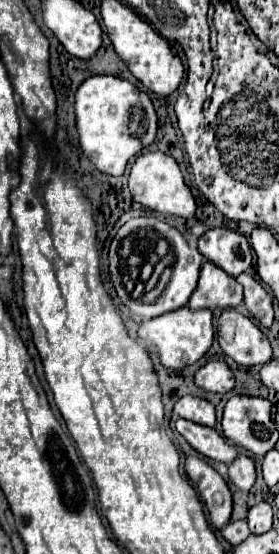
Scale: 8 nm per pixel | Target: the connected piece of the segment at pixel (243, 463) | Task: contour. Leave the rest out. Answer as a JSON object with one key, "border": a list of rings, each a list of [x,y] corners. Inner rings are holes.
{"border":[[[238,456],[230,464],[228,474],[230,474],[230,480],[236,484],[236,488],[240,488],[242,492],[248,492],[254,486],[256,468],[254,468],[254,462],[248,456]]]}

